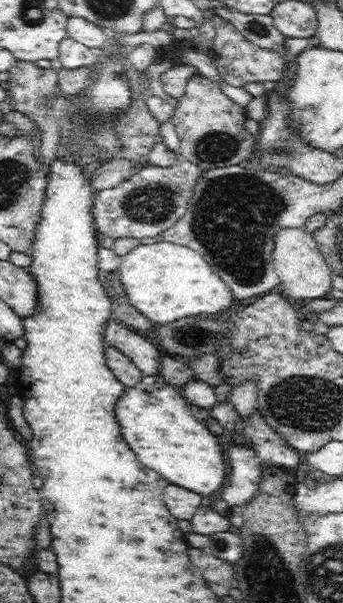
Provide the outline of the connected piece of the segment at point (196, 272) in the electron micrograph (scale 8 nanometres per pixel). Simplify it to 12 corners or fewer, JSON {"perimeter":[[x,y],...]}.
{"perimeter":[[158,239],[117,272],[154,324],[235,299],[204,258]]}

